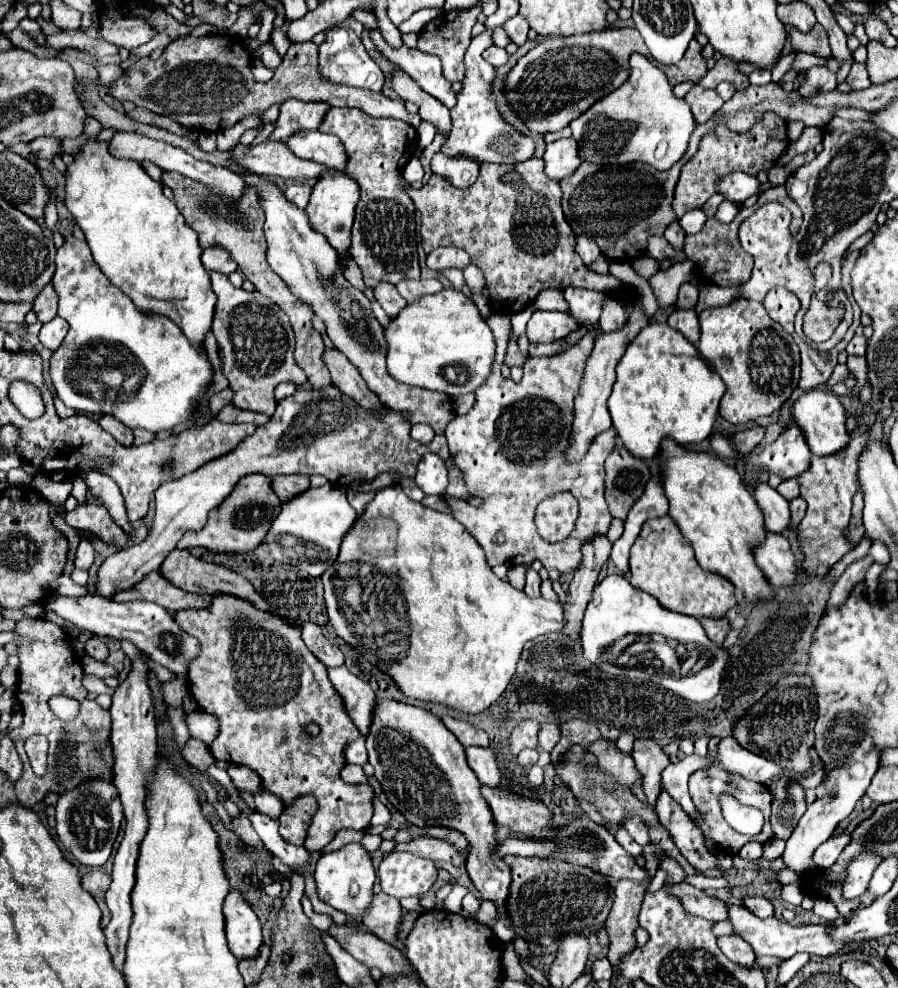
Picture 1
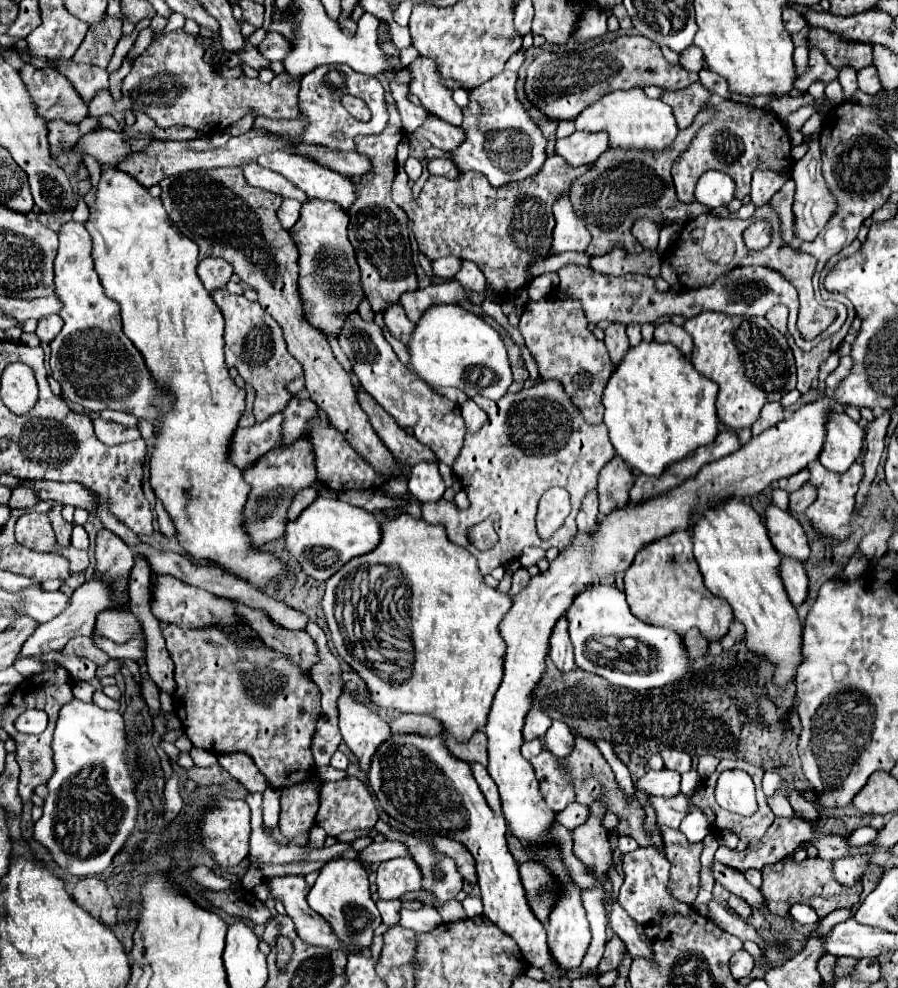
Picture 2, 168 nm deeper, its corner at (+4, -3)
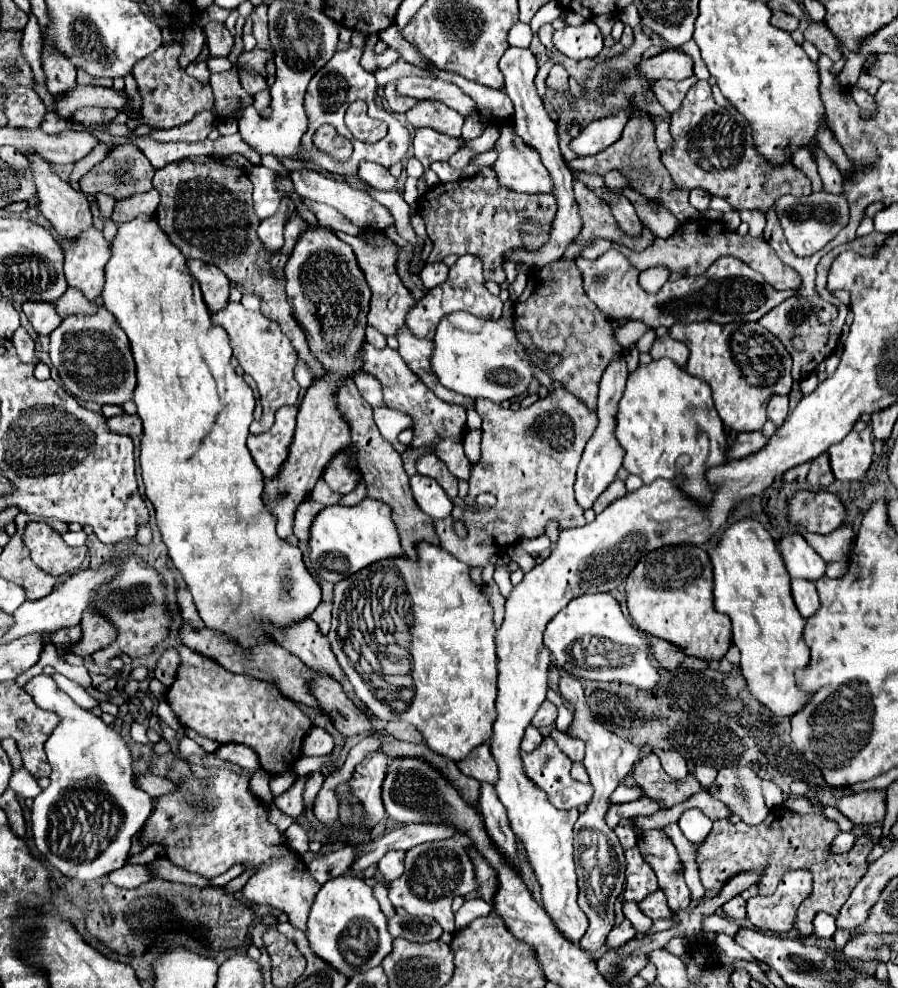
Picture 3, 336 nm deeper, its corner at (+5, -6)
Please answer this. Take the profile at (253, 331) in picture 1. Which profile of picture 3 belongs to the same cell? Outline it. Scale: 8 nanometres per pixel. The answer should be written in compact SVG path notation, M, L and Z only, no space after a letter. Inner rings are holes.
M228 303L224 309L212 313L212 323L224 327L230 335L230 345L234 351L234 357L238 365L256 381L258 393L262 399L262 419L250 425L250 433L264 433L274 423L274 413L284 405L296 405L298 399L298 383L294 379L296 369L296 351L292 349L288 337L282 333L282 329L276 325L276 321L270 321L262 317L260 311L248 311L242 303Z

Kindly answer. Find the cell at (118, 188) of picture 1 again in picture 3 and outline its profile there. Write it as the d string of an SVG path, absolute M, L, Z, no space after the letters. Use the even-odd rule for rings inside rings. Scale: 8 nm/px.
M142 213L132 221L116 223L116 227L118 233L110 243L112 257L104 267L106 283L102 301L128 335L138 367L134 403L144 423L140 467L146 497L156 509L156 523L168 555L188 583L204 623L250 647L256 643L254 629L258 627L272 639L264 623L284 627L308 617L320 603L320 585L308 573L302 551L276 535L276 519L264 509L264 475L256 469L246 447L254 413L254 393L234 373L228 333L220 325L212 325L210 311L202 299L198 281L188 271L186 257L166 237L154 215Z

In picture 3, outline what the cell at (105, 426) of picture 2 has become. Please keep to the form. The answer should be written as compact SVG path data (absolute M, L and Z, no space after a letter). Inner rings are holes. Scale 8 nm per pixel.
M124 413L120 417L110 417L108 429L110 429L110 433L116 433L116 435L136 437L136 435L142 435L142 421L138 415L126 415Z

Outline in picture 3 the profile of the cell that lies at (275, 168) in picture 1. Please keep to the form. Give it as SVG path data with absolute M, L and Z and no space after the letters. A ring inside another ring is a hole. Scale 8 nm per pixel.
M296 169L292 171L290 175L292 179L292 185L296 189L296 193L300 197L308 197L312 201L318 201L318 203L326 203L334 209L338 209L350 223L354 223L356 227L362 227L362 225L368 225L368 227L376 227L376 229L388 229L392 225L392 215L386 207L382 207L378 201L374 201L368 193L364 191L358 191L358 189L352 189L348 187L346 183L342 181L336 181L334 177L328 177L320 171L312 171L312 169Z

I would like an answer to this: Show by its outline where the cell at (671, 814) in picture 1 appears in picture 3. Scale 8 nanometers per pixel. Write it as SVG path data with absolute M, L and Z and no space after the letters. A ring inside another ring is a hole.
M804 869L790 871L782 877L774 895L756 895L748 899L748 919L764 931L784 933L792 929L798 905L812 891L812 875Z

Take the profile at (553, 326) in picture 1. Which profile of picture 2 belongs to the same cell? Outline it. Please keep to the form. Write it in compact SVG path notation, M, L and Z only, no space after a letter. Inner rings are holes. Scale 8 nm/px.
M553 288L539 302L525 304L519 320L519 332L539 366L541 378L559 380L589 424L603 422L601 396L609 376L613 374L613 364L604 342L595 340L581 302L577 302L577 298L569 298L569 294L561 294L559 288Z

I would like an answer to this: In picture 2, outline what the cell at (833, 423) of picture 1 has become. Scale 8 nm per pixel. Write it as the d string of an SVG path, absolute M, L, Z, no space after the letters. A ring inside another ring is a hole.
M835 414L827 426L827 440L819 462L833 472L845 472L859 458L865 430L847 414Z

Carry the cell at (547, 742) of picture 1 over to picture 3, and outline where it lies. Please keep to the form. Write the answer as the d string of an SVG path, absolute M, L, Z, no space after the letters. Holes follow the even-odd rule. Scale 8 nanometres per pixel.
M552 729L550 737L556 741L556 745L576 763L576 761L582 761L584 759L584 741L578 739L578 737L572 737L568 733L562 733L558 729Z

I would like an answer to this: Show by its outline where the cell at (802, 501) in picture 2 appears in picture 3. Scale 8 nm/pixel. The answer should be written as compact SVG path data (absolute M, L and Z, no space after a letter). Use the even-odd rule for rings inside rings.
M826 453L816 457L816 461L812 461L812 467L810 467L806 481L812 491L824 491L834 481L832 469L828 469L828 455Z

